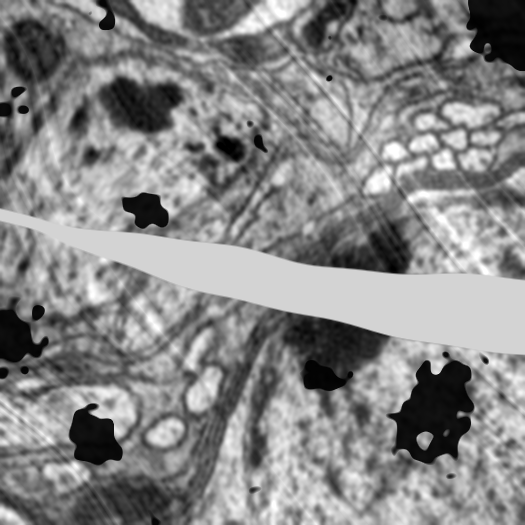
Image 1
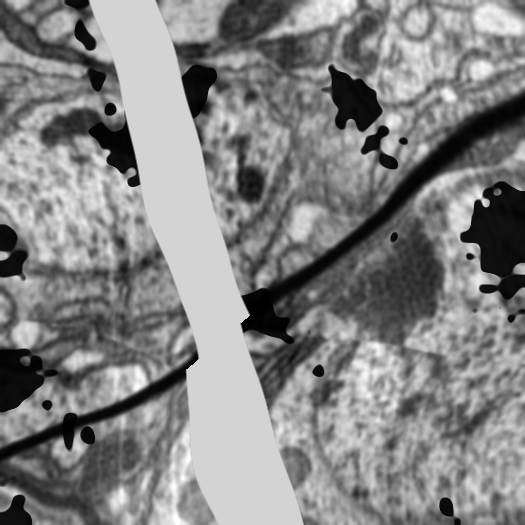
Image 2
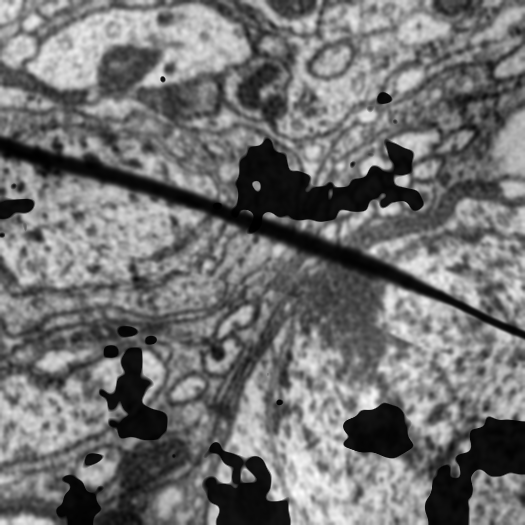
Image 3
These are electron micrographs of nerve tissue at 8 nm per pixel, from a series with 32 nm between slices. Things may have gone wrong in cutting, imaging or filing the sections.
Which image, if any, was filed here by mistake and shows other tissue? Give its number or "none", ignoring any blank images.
none

